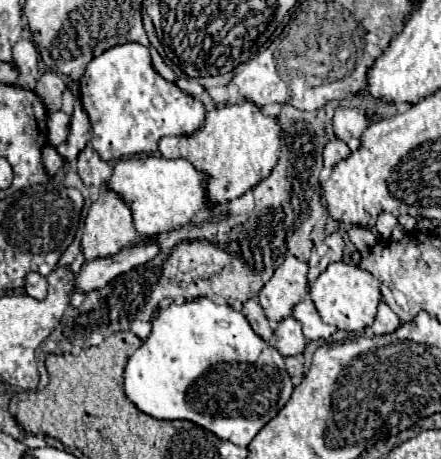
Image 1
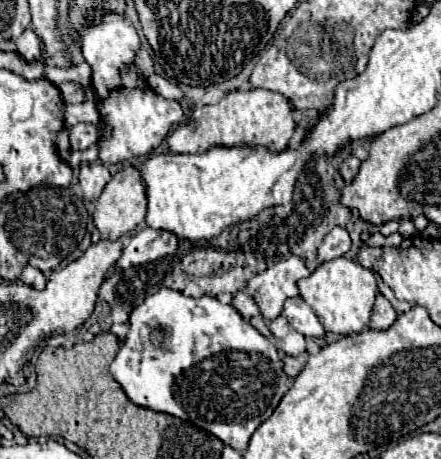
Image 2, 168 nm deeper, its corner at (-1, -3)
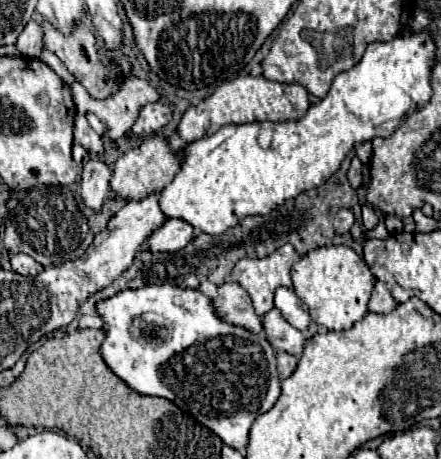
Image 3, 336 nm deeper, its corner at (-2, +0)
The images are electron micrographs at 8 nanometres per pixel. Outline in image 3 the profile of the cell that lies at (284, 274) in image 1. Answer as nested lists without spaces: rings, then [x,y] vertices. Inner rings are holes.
[[[283,244],[267,258],[241,258],[233,270],[231,280],[239,282],[253,300],[253,308],[259,316],[273,308],[273,294],[279,286],[291,288],[291,266],[299,254],[291,244]]]

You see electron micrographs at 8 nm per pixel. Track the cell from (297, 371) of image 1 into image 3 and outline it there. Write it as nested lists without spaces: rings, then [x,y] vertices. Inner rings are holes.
[[[279,352],[277,354],[277,370],[281,378],[287,378],[293,374],[293,370],[297,368],[297,358],[287,354],[287,352]]]

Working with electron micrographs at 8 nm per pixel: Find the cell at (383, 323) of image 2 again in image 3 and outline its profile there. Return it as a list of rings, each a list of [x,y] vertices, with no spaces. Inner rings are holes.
[[[375,282],[373,286],[373,294],[371,294],[371,300],[369,300],[369,310],[371,312],[377,312],[377,314],[387,314],[395,308],[395,300],[391,296],[391,292],[387,290],[387,286],[383,282]]]

